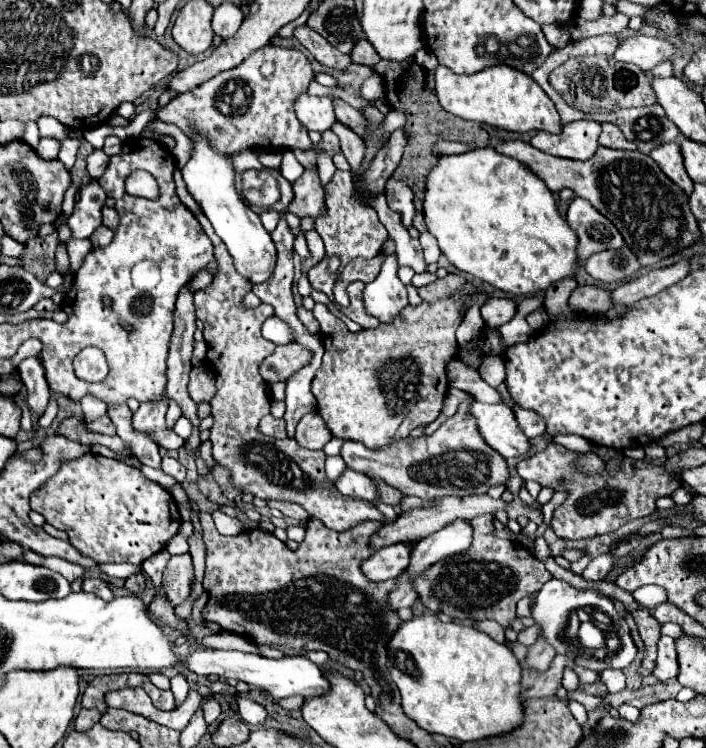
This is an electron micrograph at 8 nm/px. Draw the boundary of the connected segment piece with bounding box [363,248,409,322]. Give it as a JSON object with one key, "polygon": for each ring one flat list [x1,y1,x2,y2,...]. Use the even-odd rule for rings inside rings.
{"polygon":[[381,248,381,258,381,272,373,282,367,284,363,292,363,302,371,316,377,316,381,322,387,322,393,320,399,314,399,310,403,310,409,302,405,284,397,276,397,256,387,254,385,248]]}

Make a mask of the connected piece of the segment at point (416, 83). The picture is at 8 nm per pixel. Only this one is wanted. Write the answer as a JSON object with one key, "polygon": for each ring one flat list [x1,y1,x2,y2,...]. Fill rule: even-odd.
{"polygon":[[407,58,403,62,381,60,379,64,373,66,373,70,383,80,387,104,393,110,401,110,407,116,407,122,403,126,403,132,407,136,407,146,405,146,405,154,403,154,397,170,393,172,393,178,405,182,413,190,415,206,417,206,417,210,421,210,423,178,435,166,435,160,437,160,437,154,431,152,433,142,437,138,445,138,445,140,457,140,457,142,471,142,477,148,483,148,483,146,489,146,489,134,479,122,467,122,463,118,451,116,447,110,443,110,437,96,427,86,427,70,421,68,413,58]]}

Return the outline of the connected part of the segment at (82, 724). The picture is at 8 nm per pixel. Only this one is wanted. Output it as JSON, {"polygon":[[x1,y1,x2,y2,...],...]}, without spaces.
{"polygon":[[81,710,79,712,79,716,75,718,75,730,79,730,79,732,83,732,83,730,87,730,87,728,91,728,97,720,99,720,99,716,101,716,101,712,95,712,95,710]]}

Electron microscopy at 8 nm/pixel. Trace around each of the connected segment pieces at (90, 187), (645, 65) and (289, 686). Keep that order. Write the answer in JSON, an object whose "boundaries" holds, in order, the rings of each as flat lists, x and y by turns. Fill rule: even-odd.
{"boundaries":[[[89,182,79,192,79,202,75,212,69,216,67,226,71,228,71,238,89,238,97,226,101,226,101,208,107,194,97,182]],[[633,34,619,40,613,58,619,62,629,62,649,72,655,64,669,60,673,56,673,44,661,38,649,38,643,34]],[[199,648,187,658,187,670,195,674,217,674,221,678,235,678,247,682,251,688,267,690,273,698,289,698,289,696,303,696,307,698,319,698,325,696,331,690,329,680,325,678,323,670,311,662,305,656,283,656,283,658,265,658,259,654,247,654,247,652,223,652,223,650,207,650]]]}

